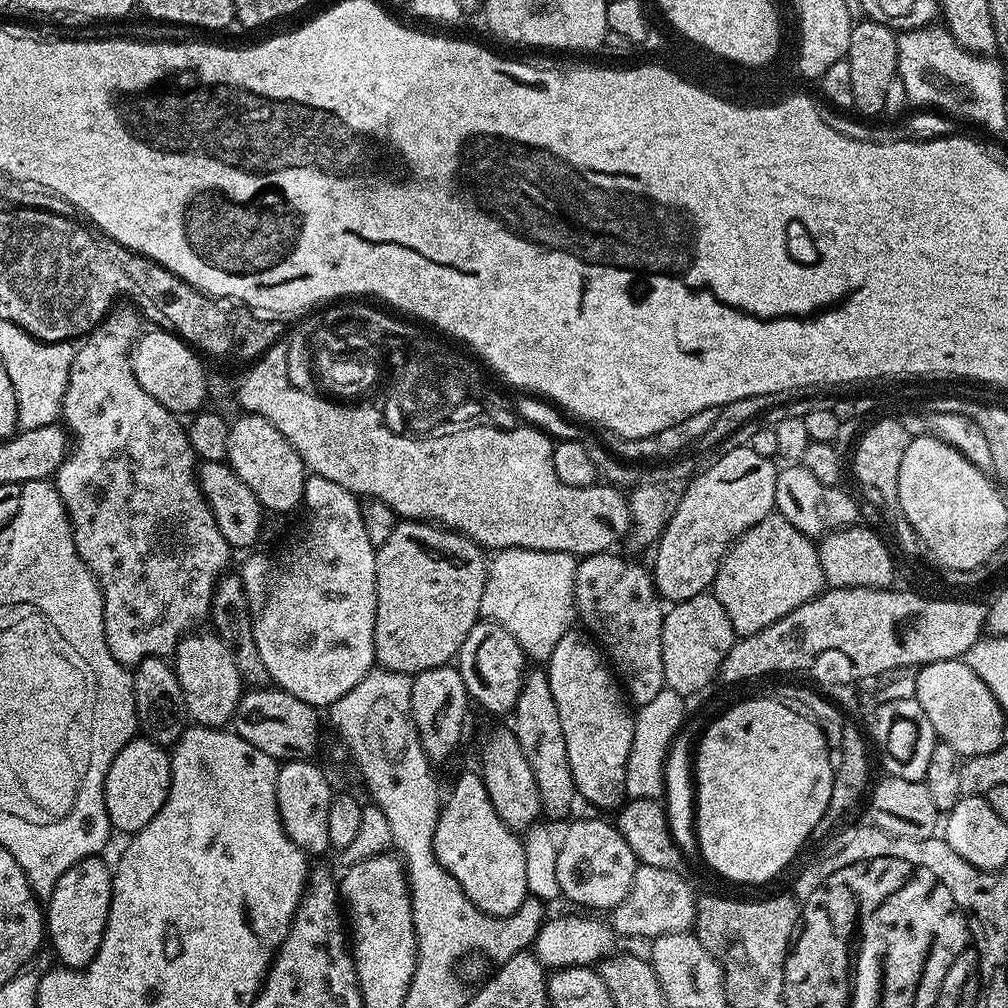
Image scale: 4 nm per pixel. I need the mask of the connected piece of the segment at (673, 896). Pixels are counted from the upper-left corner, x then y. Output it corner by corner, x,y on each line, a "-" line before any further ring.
640,864
634,874
634,882
630,886
630,894
626,894
626,898
622,898
622,902
618,902
618,906
611,909
610,912
610,916
612,916
610,927
617,937
648,936
647,938
655,938
666,934
674,934
675,932
689,931
696,922
698,896
697,893
692,893
691,886
680,875
679,871
671,872
670,870
662,870
658,866

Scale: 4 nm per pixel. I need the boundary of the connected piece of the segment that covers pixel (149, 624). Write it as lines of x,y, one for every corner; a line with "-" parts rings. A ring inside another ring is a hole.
113,307
112,311
104,317
104,321
83,337
82,343
75,349
70,366
70,378
64,394
62,411
62,424
70,433
70,451
65,459
57,466
54,473
56,492
62,498
64,509
68,512
68,520
72,523
72,537
74,546
91,570
92,575
100,583
102,598
104,599
104,629
106,630
106,646
110,646
110,654
118,658
118,662
125,666
135,666
144,661
145,656
171,657
176,651
180,637
199,629
200,624
209,619
212,611
212,595
216,592
216,584
220,577
225,575
230,549
222,530
218,524
206,498
200,489
198,479
198,457
190,446
187,427
182,423
177,413
171,412
158,398
150,398
146,390
134,378
132,369
132,346
142,335
142,317
135,307

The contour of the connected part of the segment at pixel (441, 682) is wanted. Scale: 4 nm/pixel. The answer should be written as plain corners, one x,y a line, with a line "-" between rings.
443,664
434,670
417,672
412,676
412,693
410,694
410,706
412,707
412,721
418,730
418,738
422,742
422,750
428,755
429,761
448,760
452,751
460,744
460,735
464,732
464,719
468,716
468,704
470,697
466,686
462,682
462,674
459,667
452,664

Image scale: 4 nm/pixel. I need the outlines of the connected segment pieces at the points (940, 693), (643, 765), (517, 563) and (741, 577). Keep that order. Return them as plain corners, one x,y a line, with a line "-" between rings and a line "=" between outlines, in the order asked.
963,659
943,660
923,665
915,673
916,692
914,699
918,706
930,718
930,726
934,726
937,737
943,743
954,746
962,757
994,754
1006,742
1004,736
1005,709
990,694
990,686
964,664
=
664,687
651,702
639,705
634,715
634,742
630,742
630,758
626,762
625,793
642,800
660,800
664,794
664,764
668,751
686,721
685,697
=
506,548
495,553
488,566
488,577
482,590
480,615
485,620
493,620
515,638
525,657
532,662
547,662
554,654
554,646
562,642
567,632
573,631
577,623
576,595
574,578
576,577
577,557
568,552
543,552
529,548
=
773,514
750,526
733,542
710,591
722,602
726,618
730,618
732,629
741,637
758,634
758,630
786,618
786,614
798,610
825,588
820,549
813,537
802,534
784,516

